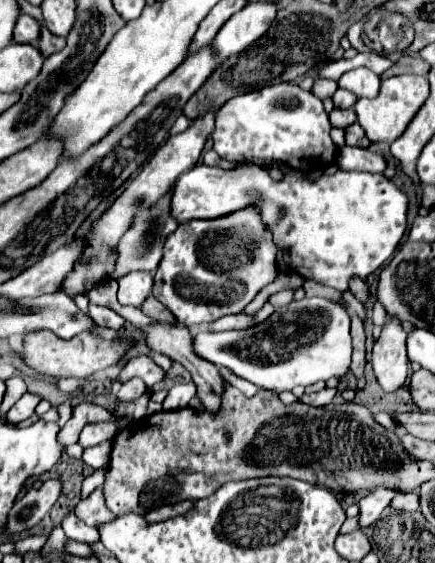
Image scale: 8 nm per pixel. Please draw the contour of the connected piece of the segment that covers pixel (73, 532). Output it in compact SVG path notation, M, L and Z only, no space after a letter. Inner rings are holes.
M67 513L63 517L63 521L61 521L61 527L63 527L63 531L65 531L65 535L69 539L75 539L75 541L81 541L81 543L95 543L95 541L99 541L99 531L89 527L89 525L85 525L83 521L79 521L75 517L75 513Z

